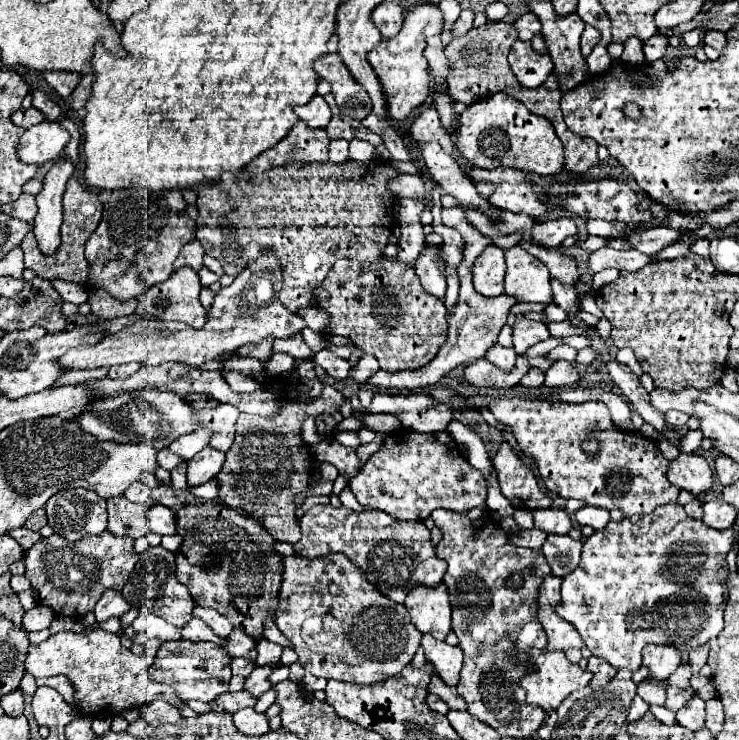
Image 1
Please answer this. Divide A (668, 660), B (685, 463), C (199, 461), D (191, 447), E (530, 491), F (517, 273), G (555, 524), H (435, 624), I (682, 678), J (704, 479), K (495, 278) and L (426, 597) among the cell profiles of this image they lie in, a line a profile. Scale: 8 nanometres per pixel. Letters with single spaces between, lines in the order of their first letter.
A
B J
C
D
E
F
G
H L
I
K

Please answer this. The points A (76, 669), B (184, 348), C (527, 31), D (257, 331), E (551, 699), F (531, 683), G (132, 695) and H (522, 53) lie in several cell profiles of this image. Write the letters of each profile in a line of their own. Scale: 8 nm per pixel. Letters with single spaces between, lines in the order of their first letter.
A G
B D
C
E F
H

